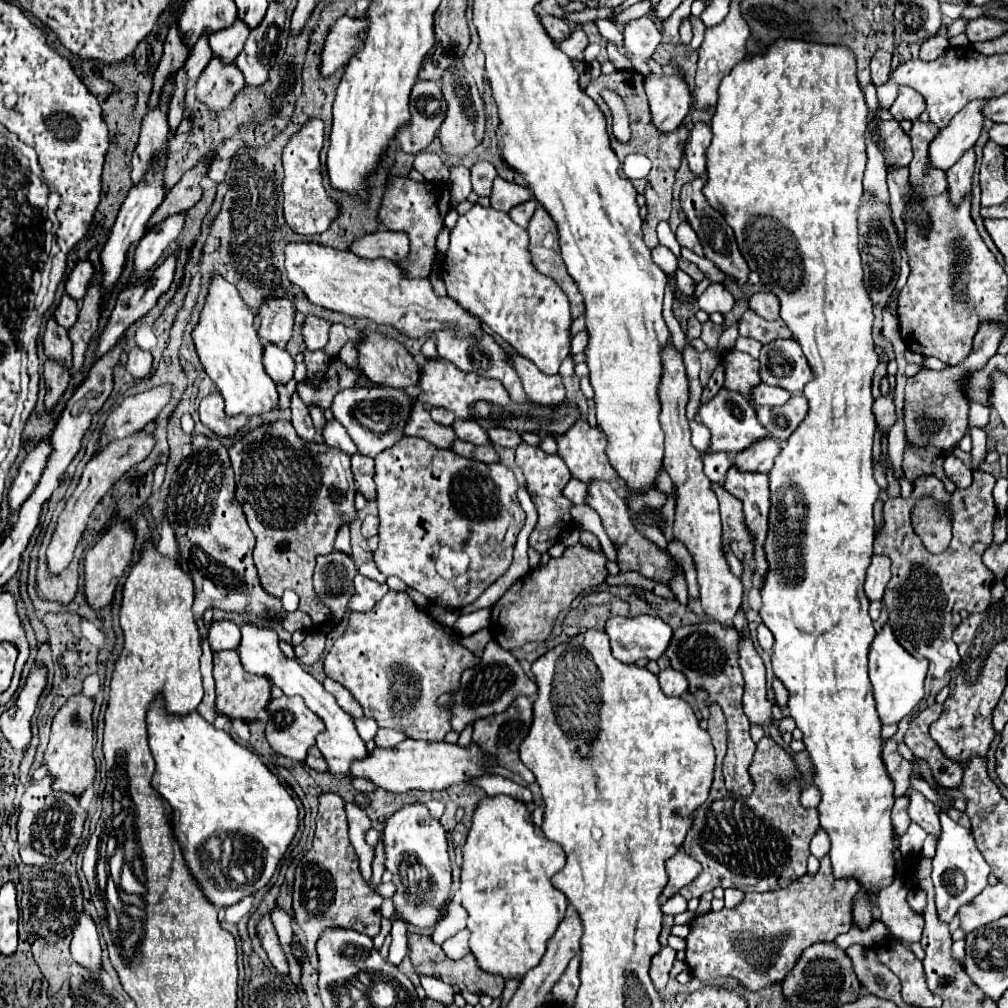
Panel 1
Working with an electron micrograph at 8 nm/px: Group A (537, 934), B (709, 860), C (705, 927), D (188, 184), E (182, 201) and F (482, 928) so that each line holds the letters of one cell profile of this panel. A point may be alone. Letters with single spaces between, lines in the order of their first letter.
A F
B
C
D E

